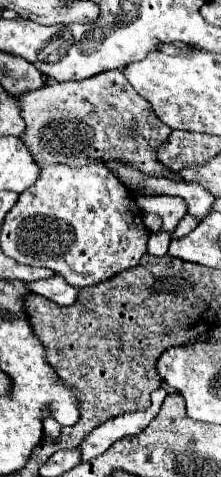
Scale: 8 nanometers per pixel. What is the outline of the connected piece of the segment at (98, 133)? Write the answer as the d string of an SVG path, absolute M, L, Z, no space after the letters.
M118 69L84 81L46 83L40 89L16 95L16 101L26 123L20 141L28 147L38 165L64 163L84 167L94 161L118 161L130 163L152 177L182 181L180 173L172 173L156 157L156 151L168 141L172 129L158 119L152 105L134 91Z

